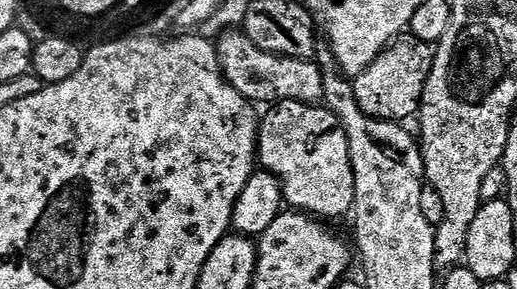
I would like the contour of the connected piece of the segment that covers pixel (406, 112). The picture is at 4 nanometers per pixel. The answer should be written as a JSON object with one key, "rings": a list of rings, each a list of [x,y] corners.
{"rings":[[[407,34],[385,47],[372,61],[372,65],[359,70],[358,79],[353,80],[354,96],[360,109],[368,117],[383,119],[389,123],[401,124],[402,119],[410,119],[419,114],[424,89],[430,82],[435,48]]]}

